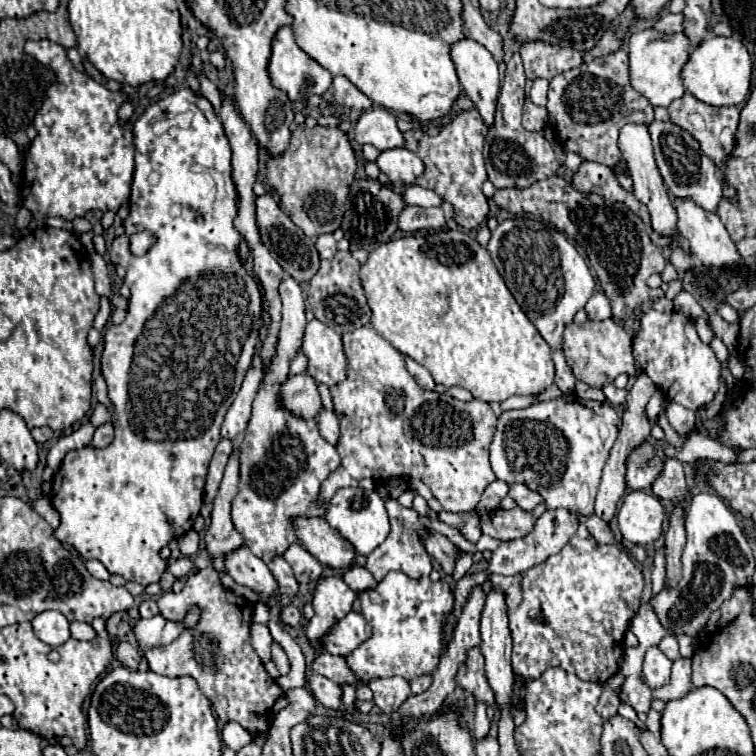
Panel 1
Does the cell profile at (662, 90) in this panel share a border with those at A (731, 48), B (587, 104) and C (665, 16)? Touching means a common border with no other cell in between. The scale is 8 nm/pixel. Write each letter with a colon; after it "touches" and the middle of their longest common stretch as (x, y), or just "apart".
A: touches (682, 71)
B: touches (631, 83)
C: touches (662, 32)

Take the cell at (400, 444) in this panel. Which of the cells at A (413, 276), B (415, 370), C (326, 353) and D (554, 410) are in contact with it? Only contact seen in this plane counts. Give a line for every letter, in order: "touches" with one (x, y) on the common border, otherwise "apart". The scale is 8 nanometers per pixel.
A: touches (386, 340)
B: touches (413, 377)
C: touches (346, 366)
D: touches (489, 450)

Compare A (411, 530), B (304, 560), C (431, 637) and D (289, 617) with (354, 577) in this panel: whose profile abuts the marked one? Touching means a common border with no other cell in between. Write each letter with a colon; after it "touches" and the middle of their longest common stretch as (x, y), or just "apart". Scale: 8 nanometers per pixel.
A: touches (368, 571)
B: apart
C: touches (369, 589)
D: apart

